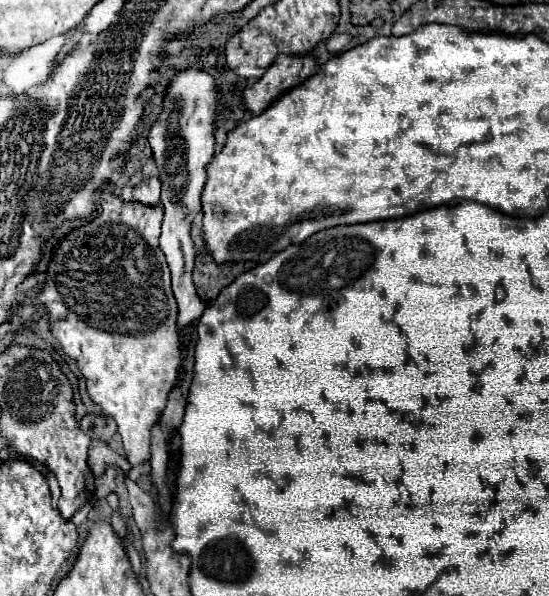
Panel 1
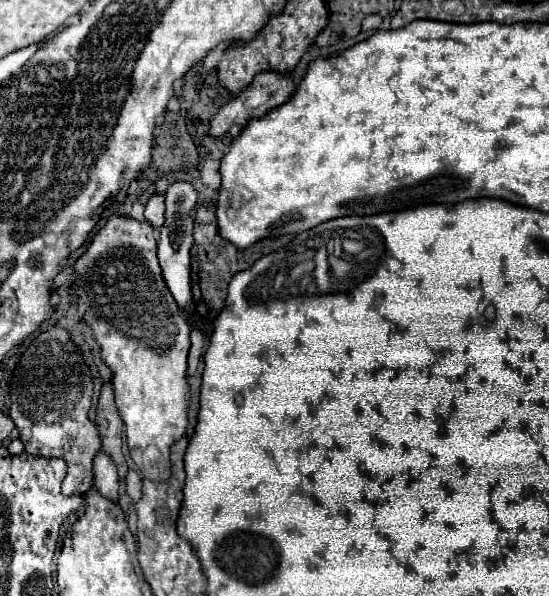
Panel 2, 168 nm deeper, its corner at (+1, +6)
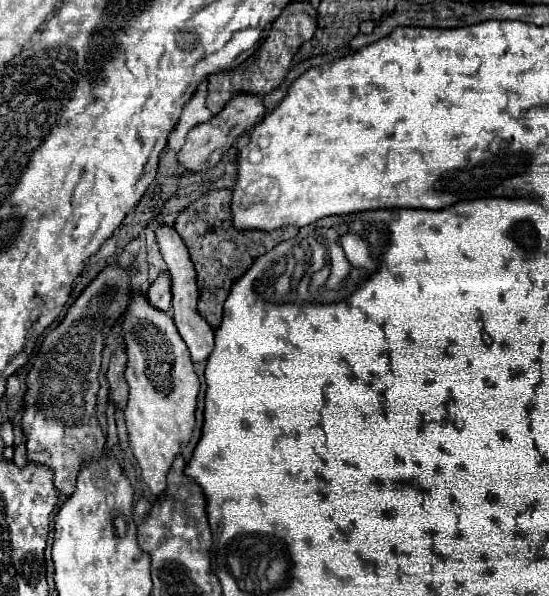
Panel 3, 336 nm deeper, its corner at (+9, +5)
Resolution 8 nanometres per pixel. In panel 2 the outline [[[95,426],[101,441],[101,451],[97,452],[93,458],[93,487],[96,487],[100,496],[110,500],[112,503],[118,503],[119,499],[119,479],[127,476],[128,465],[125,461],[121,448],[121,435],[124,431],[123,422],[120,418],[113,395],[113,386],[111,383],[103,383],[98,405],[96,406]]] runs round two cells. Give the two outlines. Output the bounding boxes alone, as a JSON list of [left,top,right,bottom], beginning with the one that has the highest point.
[[95,383,128,479],[93,451,119,503]]

